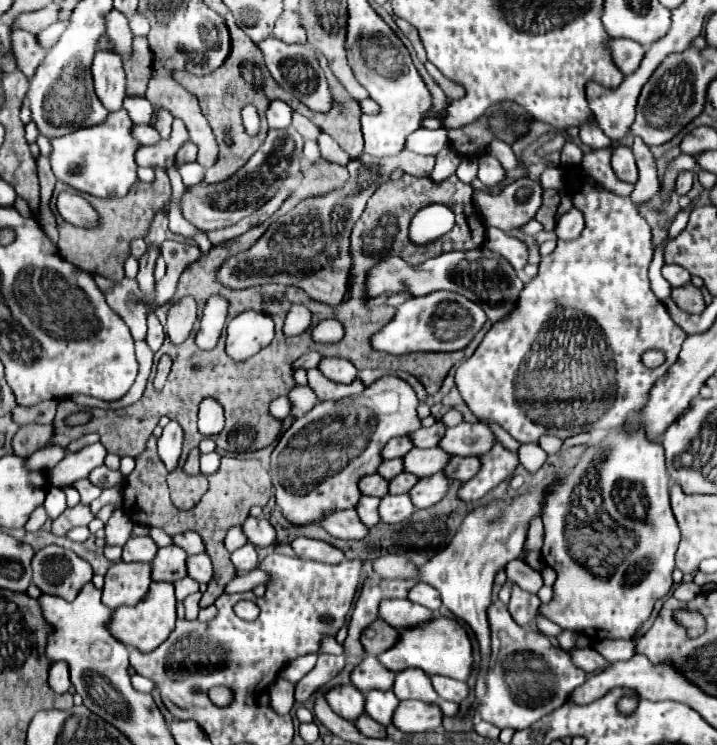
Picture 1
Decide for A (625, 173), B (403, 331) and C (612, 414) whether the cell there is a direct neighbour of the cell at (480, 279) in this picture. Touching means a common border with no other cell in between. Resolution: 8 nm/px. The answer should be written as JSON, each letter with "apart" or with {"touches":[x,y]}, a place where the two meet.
{"A":"apart","B":{"touches":[458,295]},"C":{"touches":[512,306]}}

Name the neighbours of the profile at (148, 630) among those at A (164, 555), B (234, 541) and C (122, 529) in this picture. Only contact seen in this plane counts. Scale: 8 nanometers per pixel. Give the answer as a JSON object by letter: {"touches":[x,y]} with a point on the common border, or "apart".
{"A":{"touches":[163,581]},"B":"apart","C":"apart"}

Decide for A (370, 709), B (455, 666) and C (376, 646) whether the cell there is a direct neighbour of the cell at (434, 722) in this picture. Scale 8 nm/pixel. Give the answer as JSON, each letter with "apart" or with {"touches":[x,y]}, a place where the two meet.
{"A":{"touches":[393,712]},"B":"apart","C":"apart"}

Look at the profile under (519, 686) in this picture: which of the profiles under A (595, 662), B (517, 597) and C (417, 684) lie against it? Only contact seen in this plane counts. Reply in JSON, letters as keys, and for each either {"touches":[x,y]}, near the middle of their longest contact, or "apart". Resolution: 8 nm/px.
{"A":{"touches":[575,665]},"B":{"touches":[515,620]},"C":"apart"}

